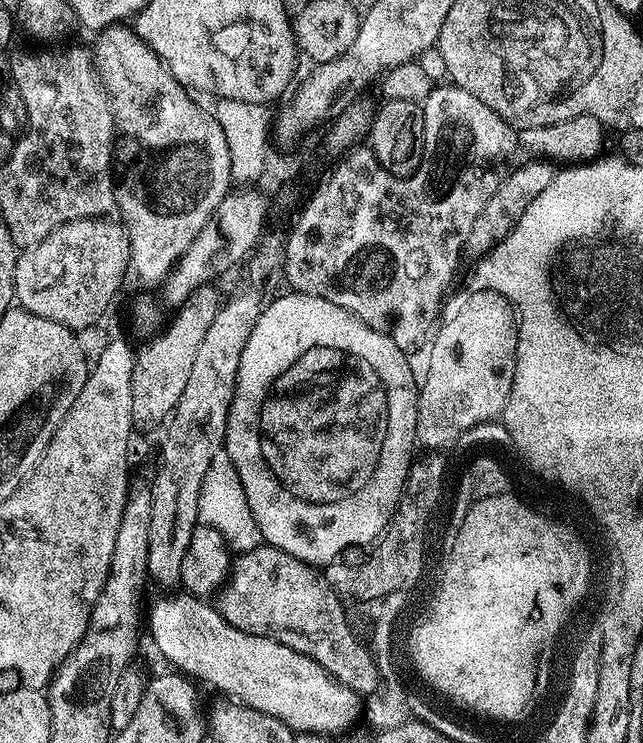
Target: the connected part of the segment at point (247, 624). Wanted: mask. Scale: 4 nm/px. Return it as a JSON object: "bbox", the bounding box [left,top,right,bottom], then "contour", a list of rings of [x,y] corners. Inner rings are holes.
{"bbox":[218,546,381,698],"contour":[[[261,546],[252,552],[235,557],[228,583],[218,599],[220,599],[218,611],[226,622],[230,622],[230,626],[246,634],[258,634],[277,640],[296,652],[301,652],[303,656],[308,656],[329,672],[339,684],[354,690],[357,696],[367,698],[376,687],[381,687],[380,672],[376,668],[374,656],[369,651],[369,645],[354,631],[349,613],[346,610],[344,613],[345,605],[328,584],[326,576],[317,571],[313,565],[304,564],[298,558],[277,548]]]}

